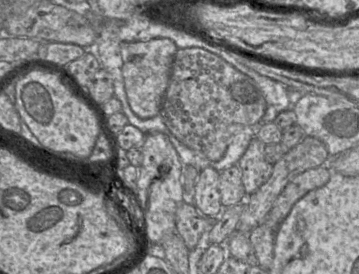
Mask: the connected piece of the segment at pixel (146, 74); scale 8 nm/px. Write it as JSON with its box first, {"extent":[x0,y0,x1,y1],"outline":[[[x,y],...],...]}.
{"extent":[120,38,178,119],"outline":[[[155,38],[149,41],[122,42],[120,49],[124,87],[131,110],[141,119],[149,119],[158,115],[178,50],[176,44],[167,38]]]}

